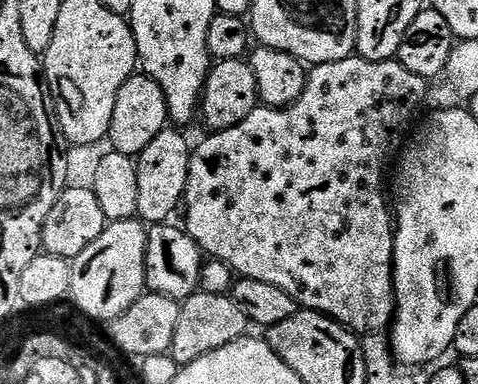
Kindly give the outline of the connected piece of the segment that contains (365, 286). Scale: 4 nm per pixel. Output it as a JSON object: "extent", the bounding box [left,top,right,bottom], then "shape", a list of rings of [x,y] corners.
{"extent":[183,57,430,333],"shape":[[[360,57],[316,64],[308,72],[305,88],[289,107],[258,105],[251,117],[226,131],[206,134],[201,144],[192,148],[187,173],[187,189],[183,200],[183,226],[209,259],[223,261],[234,276],[263,281],[283,289],[306,311],[317,311],[354,333],[384,332],[393,322],[393,232],[395,219],[391,207],[385,204],[385,158],[389,155],[389,142],[396,131],[401,131],[417,115],[430,84],[419,73],[411,73],[396,58],[387,61],[367,61]]]}

